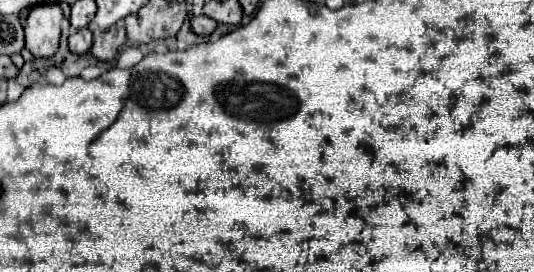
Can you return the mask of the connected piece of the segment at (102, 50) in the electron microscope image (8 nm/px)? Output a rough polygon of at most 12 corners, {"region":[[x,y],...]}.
{"region":[[118,22],[94,36],[90,54],[112,60],[126,44],[124,24]]}

